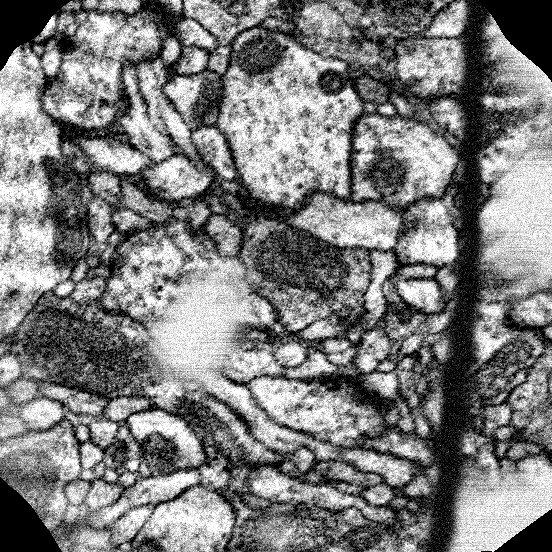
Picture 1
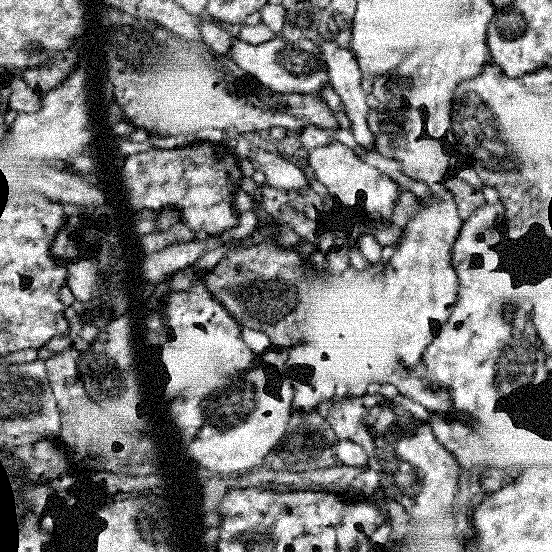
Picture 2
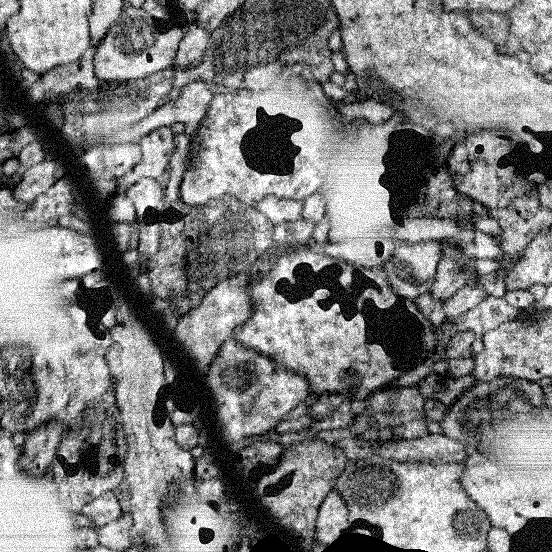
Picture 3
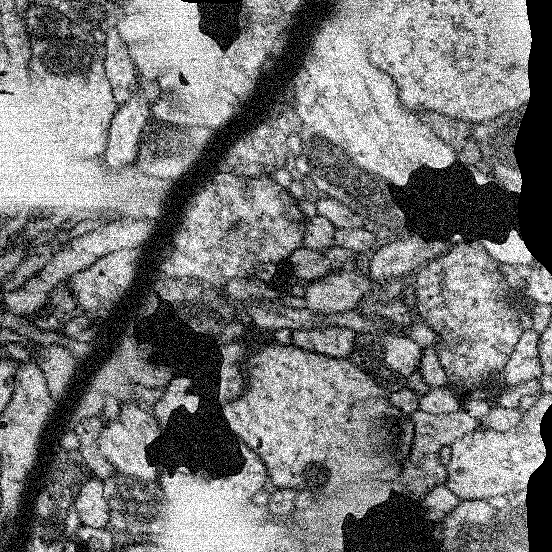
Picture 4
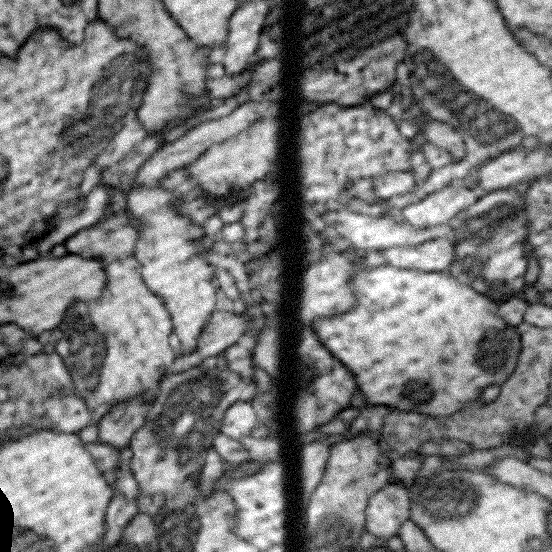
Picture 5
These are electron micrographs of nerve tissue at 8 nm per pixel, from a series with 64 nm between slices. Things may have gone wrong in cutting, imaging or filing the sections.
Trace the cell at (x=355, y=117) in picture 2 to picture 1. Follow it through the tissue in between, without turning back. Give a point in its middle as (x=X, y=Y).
(x=149, y=489)

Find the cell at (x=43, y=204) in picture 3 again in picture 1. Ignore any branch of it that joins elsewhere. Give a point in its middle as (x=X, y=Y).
(x=391, y=440)

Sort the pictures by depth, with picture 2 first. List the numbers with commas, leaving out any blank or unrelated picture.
2, 5, 4, 1, 3

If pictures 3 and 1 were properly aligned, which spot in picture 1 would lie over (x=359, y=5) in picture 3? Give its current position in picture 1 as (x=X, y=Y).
(x=16, y=292)

